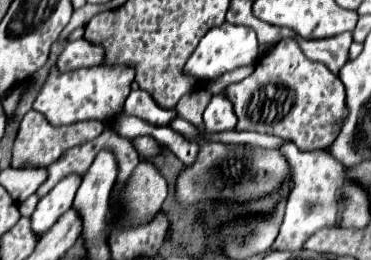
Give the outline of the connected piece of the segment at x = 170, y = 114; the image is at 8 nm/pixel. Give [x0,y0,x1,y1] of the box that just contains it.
[123,89,177,127]

